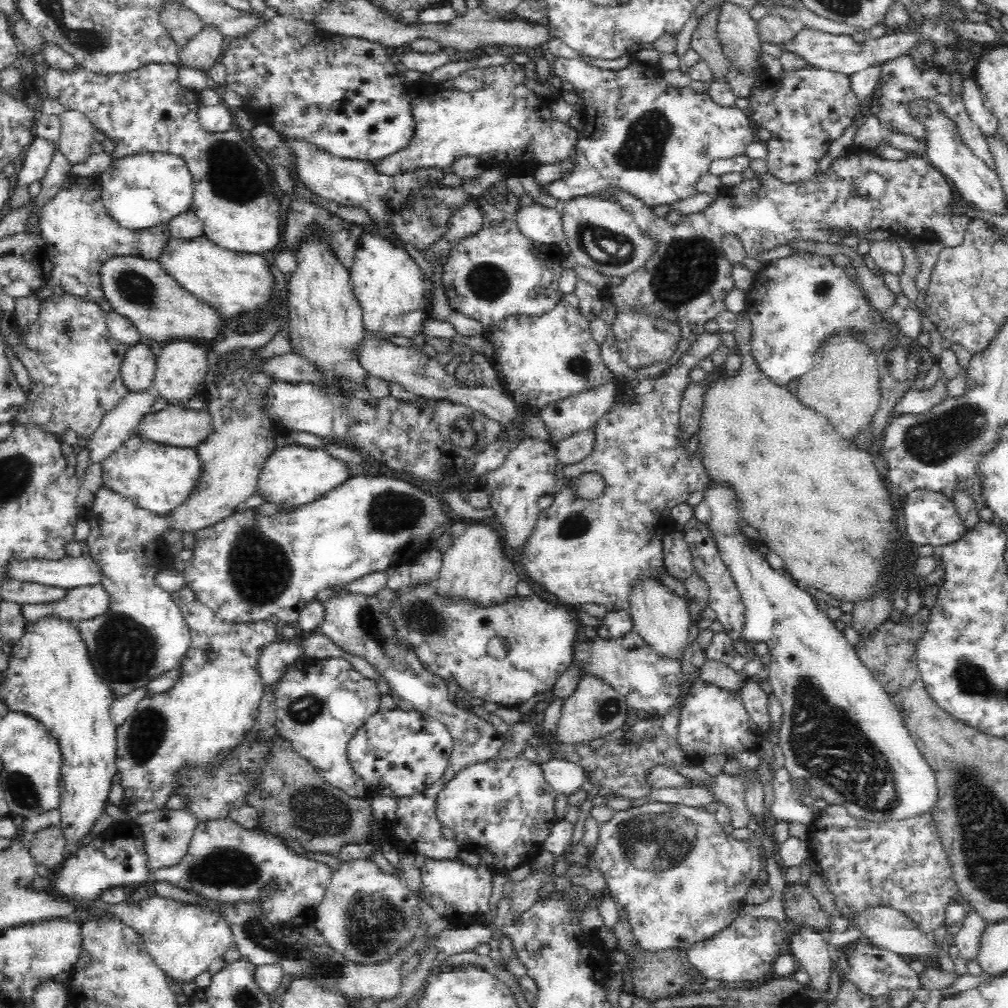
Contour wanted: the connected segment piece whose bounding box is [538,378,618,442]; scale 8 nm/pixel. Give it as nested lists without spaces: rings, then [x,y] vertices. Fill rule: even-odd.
[[[610,378],[602,386],[587,388],[564,400],[545,404],[538,409],[539,415],[554,440],[561,442],[579,430],[595,427],[598,419],[615,403],[617,392],[617,378]]]

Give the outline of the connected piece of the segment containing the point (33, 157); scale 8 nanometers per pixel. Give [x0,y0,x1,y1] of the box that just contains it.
[18,137,55,187]

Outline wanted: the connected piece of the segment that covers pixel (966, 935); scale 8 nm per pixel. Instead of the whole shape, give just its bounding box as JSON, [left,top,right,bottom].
[954,909,988,962]

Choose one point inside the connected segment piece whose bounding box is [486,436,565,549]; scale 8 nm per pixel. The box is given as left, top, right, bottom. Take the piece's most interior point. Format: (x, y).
(530, 469)

